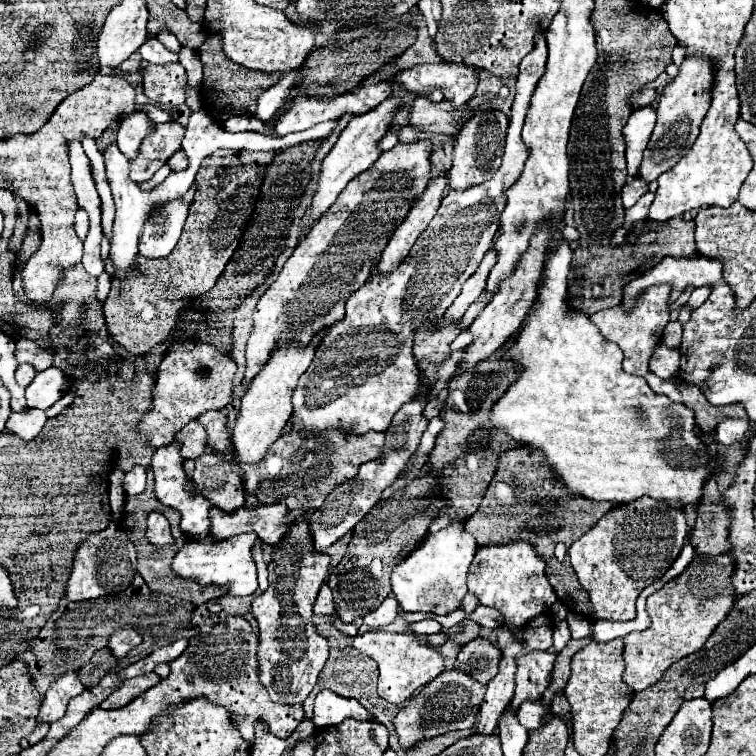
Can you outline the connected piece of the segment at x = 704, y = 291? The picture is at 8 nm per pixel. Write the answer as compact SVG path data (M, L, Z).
M700 286L700 288L696 288L696 290L692 292L692 296L690 296L688 304L690 304L692 308L702 306L702 304L706 302L706 298L710 296L710 292L712 292L712 286Z

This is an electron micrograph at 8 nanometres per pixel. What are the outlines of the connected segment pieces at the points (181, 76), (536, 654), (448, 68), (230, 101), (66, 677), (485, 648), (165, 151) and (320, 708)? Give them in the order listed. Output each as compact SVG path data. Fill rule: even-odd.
M148 64L142 68L144 94L154 102L162 104L166 110L184 104L186 70L176 64Z
M532 650L516 660L516 694L512 706L518 708L524 700L538 700L548 688L548 674L554 664L554 654Z
M416 64L400 74L396 74L390 82L400 84L408 92L434 92L442 90L444 98L454 106L466 104L476 88L478 88L478 68L464 64Z
M210 34L208 40L204 40L204 44L198 48L198 56L204 68L204 78L200 84L200 92L204 98L204 110L210 112L210 116L218 122L224 124L230 116L254 116L256 112L256 98L272 88L274 84L278 84L280 74L266 74L260 70L250 70L244 66L238 66L236 62L232 62L224 52L222 52L222 36L218 34Z
M66 672L62 676L58 676L50 688L44 694L44 702L40 706L38 712L38 722L56 722L66 714L66 706L68 702L82 694L86 690L86 686L78 680L76 672Z
M476 638L460 650L454 668L464 670L482 684L488 684L498 674L500 658L502 652L494 642L490 642L488 638Z
M178 122L156 124L154 134L142 142L142 150L138 158L130 164L130 180L146 182L154 176L154 172L166 164L166 160L180 150L180 142L184 138L184 126Z
M324 690L316 696L316 706L314 706L314 726L316 728L326 728L344 722L346 718L356 718L356 720L374 720L374 716L356 700L342 698L330 690Z

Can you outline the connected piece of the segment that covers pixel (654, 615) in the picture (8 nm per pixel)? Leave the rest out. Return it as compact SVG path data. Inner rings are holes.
M696 554L680 576L670 580L662 590L648 598L648 614L652 618L650 630L632 632L624 638L624 682L632 690L646 690L648 686L662 680L664 672L674 662L702 648L716 626L728 616L734 600L738 598L732 584L734 568L736 560L730 554L720 554L714 558Z

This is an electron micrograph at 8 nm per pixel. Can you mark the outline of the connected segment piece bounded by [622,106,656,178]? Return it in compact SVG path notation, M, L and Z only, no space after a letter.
M644 106L630 114L630 120L622 130L622 136L626 142L628 176L632 176L632 178L638 176L642 152L647 148L654 126L656 126L656 108Z

